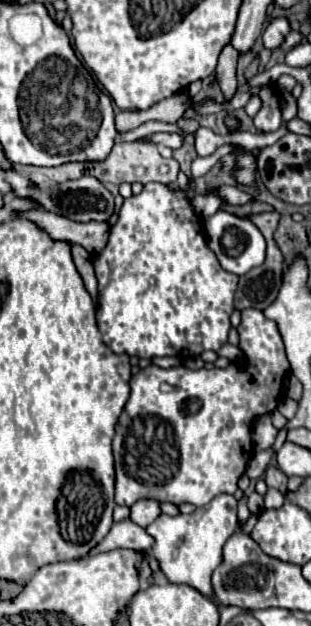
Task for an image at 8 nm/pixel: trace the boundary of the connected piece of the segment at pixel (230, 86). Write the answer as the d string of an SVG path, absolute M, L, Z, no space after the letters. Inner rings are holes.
M228 43L228 45L224 45L224 49L218 57L218 65L216 65L218 85L220 85L226 99L230 99L236 93L236 85L238 85L236 65L238 65L238 51Z

